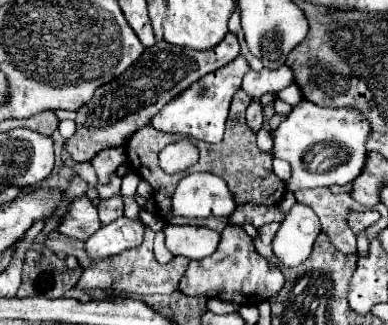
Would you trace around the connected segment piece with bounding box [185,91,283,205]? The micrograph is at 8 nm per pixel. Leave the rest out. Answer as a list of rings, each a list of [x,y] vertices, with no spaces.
[[[237,91],[231,113],[227,119],[225,139],[217,145],[195,141],[185,137],[199,149],[199,161],[193,165],[193,171],[209,171],[223,177],[237,203],[255,203],[255,205],[277,205],[283,199],[283,181],[271,169],[271,153],[265,153],[255,143],[255,133],[245,123],[245,109],[251,103],[251,97],[245,91]]]

